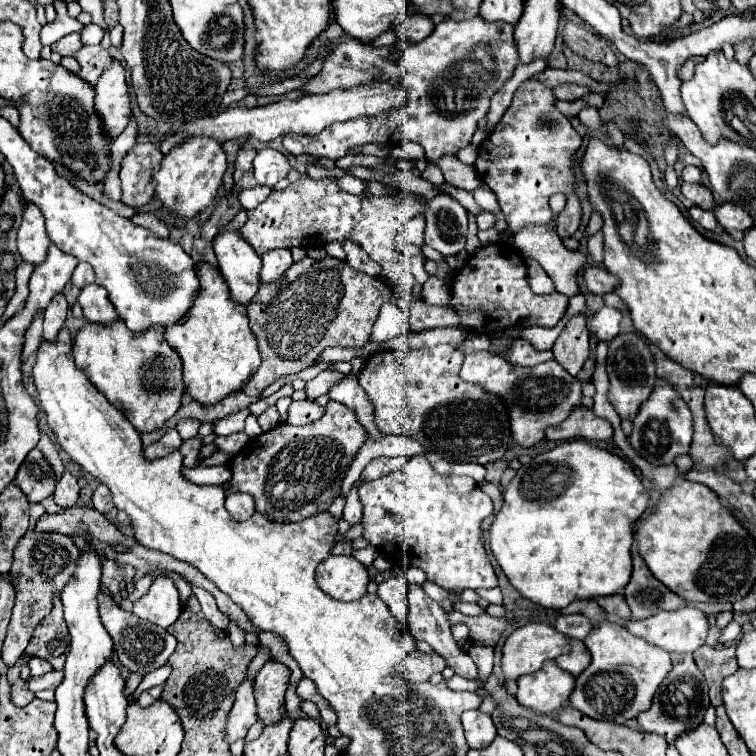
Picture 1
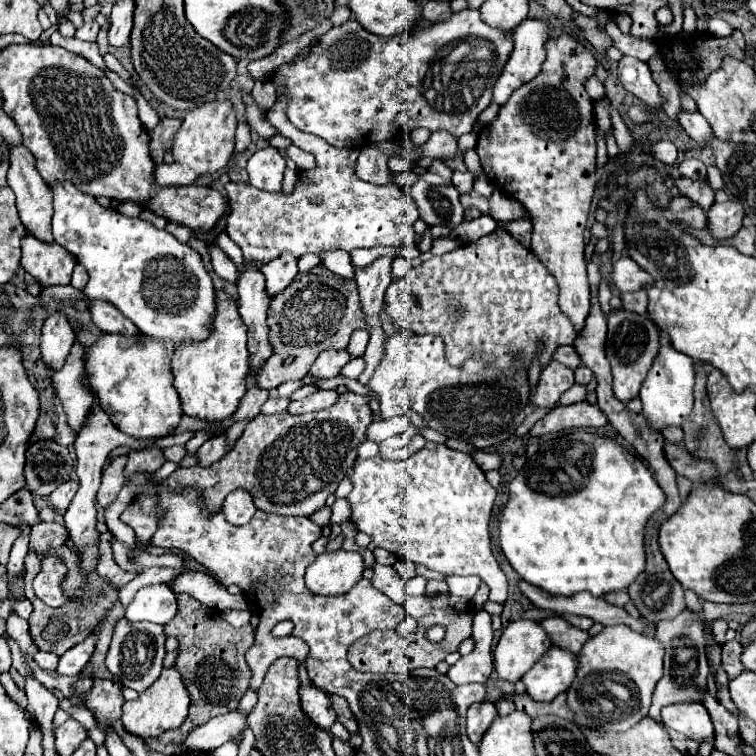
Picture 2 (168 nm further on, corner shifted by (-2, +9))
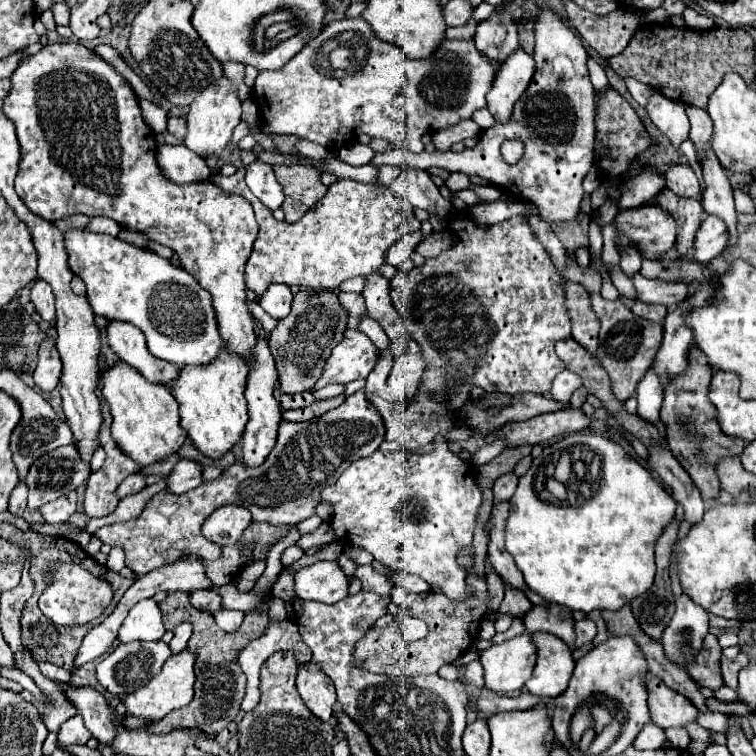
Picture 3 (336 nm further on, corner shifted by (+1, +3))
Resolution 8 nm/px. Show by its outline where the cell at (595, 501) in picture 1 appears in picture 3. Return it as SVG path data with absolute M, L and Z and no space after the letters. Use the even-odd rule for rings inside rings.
M584 434L584 437L586 445L596 447L596 453L602 457L602 489L598 491L598 497L594 497L594 501L584 499L578 505L556 499L546 489L552 459L546 455L534 458L532 467L520 477L518 489L510 499L512 507L506 525L506 549L514 557L528 587L546 601L556 601L584 613L592 609L618 611L622 605L652 587L656 573L654 545L662 531L670 525L676 511L676 501L652 477L652 473L632 459L618 443L597 434Z

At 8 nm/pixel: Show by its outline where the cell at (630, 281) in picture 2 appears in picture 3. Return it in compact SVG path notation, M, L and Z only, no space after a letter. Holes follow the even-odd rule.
M634 275L632 281L638 291L638 299L644 303L660 303L672 307L688 297L688 285L684 281L672 283L662 279L646 279L642 275Z

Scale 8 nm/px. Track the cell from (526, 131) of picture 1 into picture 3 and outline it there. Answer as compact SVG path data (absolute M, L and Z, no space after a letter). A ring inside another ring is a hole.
M542 9L536 15L534 21L534 37L536 37L536 49L534 49L534 63L536 63L536 71L534 77L530 81L530 87L526 89L526 93L520 97L520 101L516 101L514 105L514 113L512 113L512 121L508 121L506 125L492 125L490 129L480 133L478 145L474 149L464 149L462 153L454 153L454 151L422 151L422 153L406 153L404 149L396 151L396 149L388 149L382 153L376 153L372 157L372 165L410 165L416 169L428 169L432 165L448 169L448 171L460 171L466 175L478 175L488 179L490 183L502 187L506 193L512 195L520 195L524 199L528 199L530 203L538 205L540 209L540 217L544 221L572 221L578 215L578 207L584 195L582 189L582 181L586 177L586 173L590 171L592 163L594 163L594 115L596 115L596 93L594 87L588 79L588 67L586 67L586 49L580 41L580 37L552 11L552 9ZM506 139L520 139L524 143L524 157L516 163L516 165L508 165L504 163L502 155L500 155L500 145Z

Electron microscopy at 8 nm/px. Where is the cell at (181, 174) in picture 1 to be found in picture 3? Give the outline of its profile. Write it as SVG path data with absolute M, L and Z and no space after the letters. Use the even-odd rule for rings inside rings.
M222 75L220 79L216 79L214 83L204 87L202 91L198 91L198 95L194 97L188 117L186 117L188 135L184 139L184 145L198 155L210 157L210 155L222 153L232 139L234 127L240 123L240 115L242 115L242 103L238 99L236 85L226 75Z

